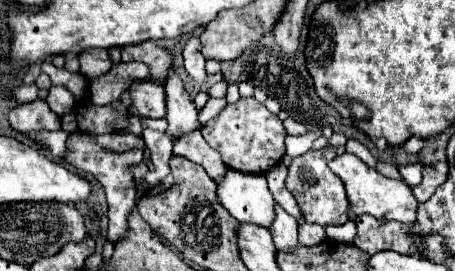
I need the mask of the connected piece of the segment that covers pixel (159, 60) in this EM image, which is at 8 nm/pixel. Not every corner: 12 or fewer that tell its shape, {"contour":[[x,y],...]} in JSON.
{"contour":[[155,41],[127,45],[121,61],[143,61],[149,79],[163,83],[171,55]]}

